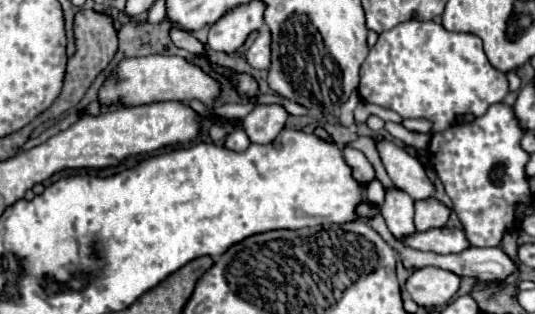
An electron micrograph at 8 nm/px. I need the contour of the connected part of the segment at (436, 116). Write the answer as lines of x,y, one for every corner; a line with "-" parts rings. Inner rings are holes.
407,21
381,33
361,65
363,101
393,109
403,119
429,119
433,121
433,133
449,129
459,115
481,117
493,103
503,101
507,93
509,81
489,65
481,39
477,35
451,33
435,21

